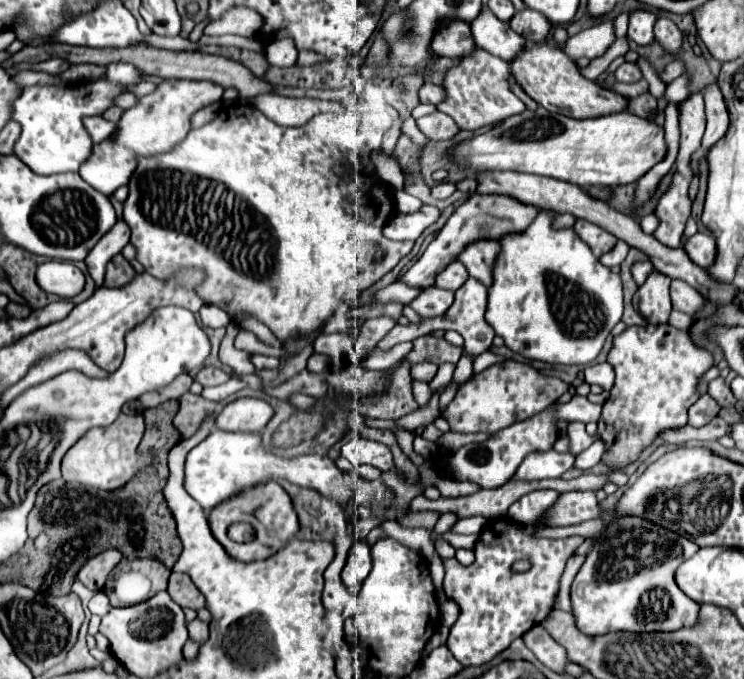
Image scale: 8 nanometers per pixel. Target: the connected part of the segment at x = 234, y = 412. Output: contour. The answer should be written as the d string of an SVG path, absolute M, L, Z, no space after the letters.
M240 397L222 409L216 427L224 431L262 431L272 415L274 409L266 401Z

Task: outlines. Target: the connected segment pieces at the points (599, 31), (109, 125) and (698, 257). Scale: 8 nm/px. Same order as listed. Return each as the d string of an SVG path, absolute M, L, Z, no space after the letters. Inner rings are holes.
M612 21L594 25L590 29L584 29L576 35L572 35L566 43L564 43L564 51L566 55L570 55L572 59L580 59L580 57L588 57L588 59L596 59L598 55L602 55L602 51L606 51L606 47L614 41L614 29L612 29Z
M86 117L84 119L84 127L90 133L94 143L100 143L102 137L108 137L114 131L114 123L104 119L104 117Z
M696 233L692 239L688 239L684 249L690 255L690 259L702 269L712 267L716 261L716 241L710 235Z

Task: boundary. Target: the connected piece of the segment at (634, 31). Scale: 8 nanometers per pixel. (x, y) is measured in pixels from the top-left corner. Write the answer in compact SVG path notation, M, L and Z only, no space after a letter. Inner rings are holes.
M634 9L630 11L630 21L628 21L628 37L636 41L638 45L648 45L654 41L654 23L656 17L646 11L646 9Z

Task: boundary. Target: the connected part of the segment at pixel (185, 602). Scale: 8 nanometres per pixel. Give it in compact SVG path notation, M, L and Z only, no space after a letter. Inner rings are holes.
M172 573L170 575L168 593L180 607L188 607L194 611L206 607L206 599L200 595L200 591L192 583L192 579L184 573Z

